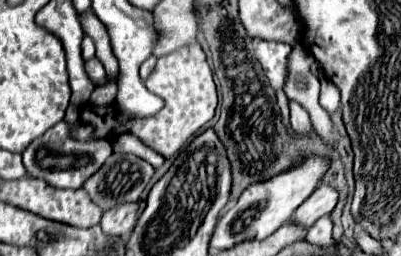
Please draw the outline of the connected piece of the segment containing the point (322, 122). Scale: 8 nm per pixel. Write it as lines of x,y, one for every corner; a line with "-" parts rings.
295,45
287,59
287,79
283,91
289,99
301,103
307,109
313,127
319,131
325,143
335,145
335,139
331,137
329,113
319,105
319,79
309,71
311,63
313,57
307,53
307,49
303,45

